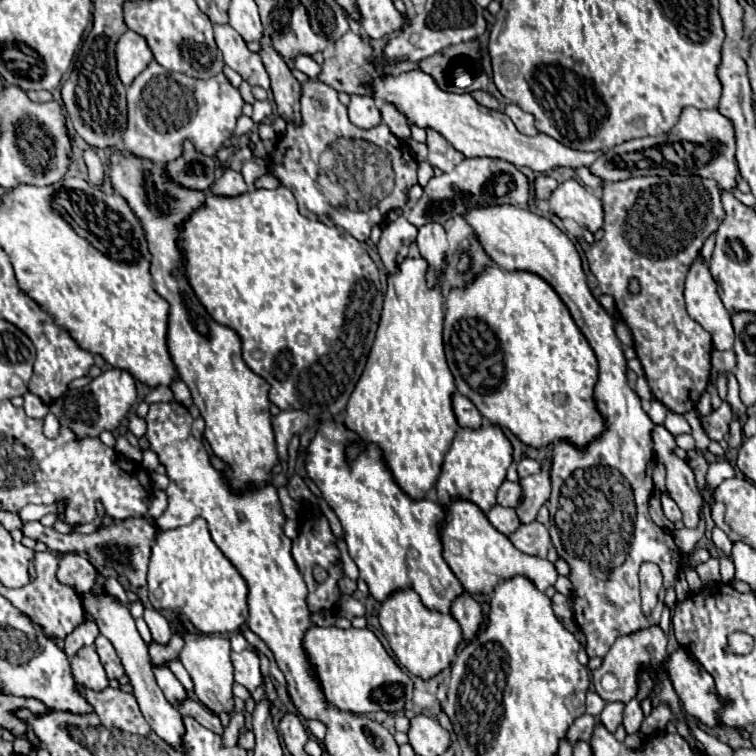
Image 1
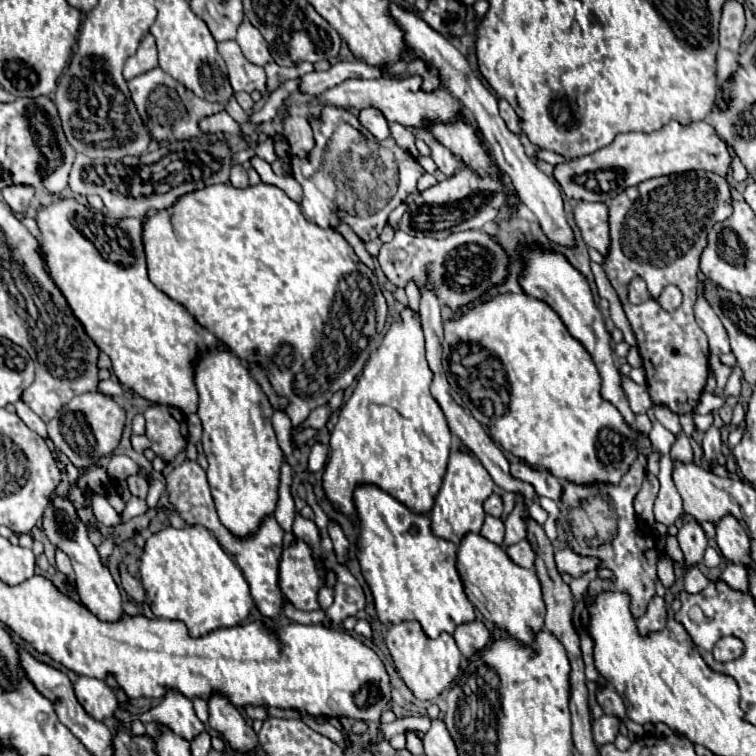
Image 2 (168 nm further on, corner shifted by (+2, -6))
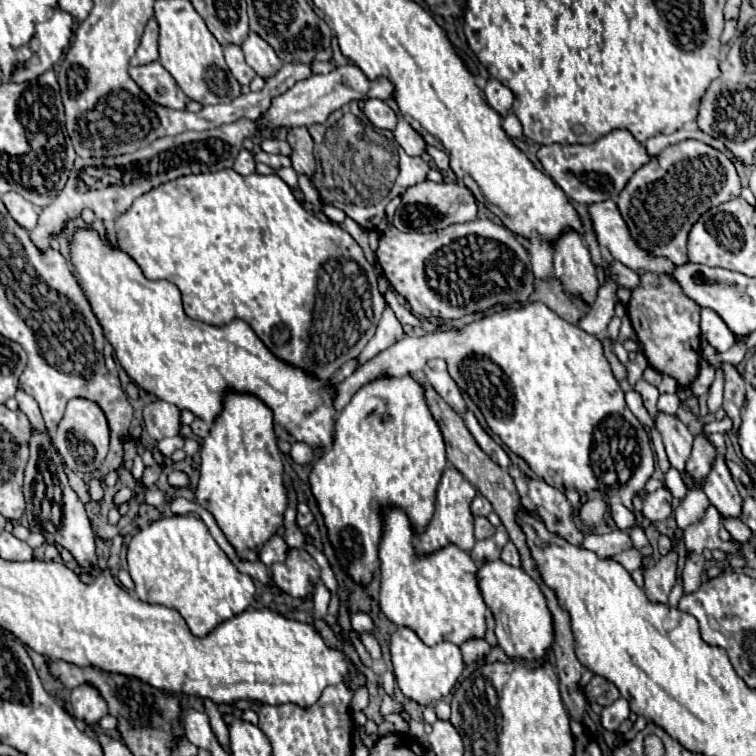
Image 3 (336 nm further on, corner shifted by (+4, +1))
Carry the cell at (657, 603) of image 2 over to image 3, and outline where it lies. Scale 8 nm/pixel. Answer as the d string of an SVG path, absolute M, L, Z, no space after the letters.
M676 529L672 539L672 549L664 557L660 557L652 567L644 571L644 589L650 601L664 603L672 585L676 583L676 563L678 563L678 541L682 539L682 529Z

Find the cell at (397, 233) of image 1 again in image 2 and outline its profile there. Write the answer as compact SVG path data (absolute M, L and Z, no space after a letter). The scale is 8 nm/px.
M482 230L450 234L444 240L414 238L406 232L396 232L396 236L380 248L378 262L386 278L400 288L404 288L408 280L416 280L420 286L420 282L424 282L424 270L432 270L432 278L436 278L436 290L440 290L440 300L456 310L480 298L486 288L502 282L506 278L508 258L500 244Z

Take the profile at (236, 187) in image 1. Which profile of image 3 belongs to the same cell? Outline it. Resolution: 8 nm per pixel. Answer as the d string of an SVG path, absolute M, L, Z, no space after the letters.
M242 149L240 155L234 161L234 171L238 171L240 175L250 175L256 171L256 161L254 161L254 153Z

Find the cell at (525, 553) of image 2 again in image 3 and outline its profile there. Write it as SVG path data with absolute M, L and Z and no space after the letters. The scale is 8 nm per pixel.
M508 541L508 543L504 545L500 559L502 559L504 563L512 565L512 567L520 567L520 555L518 555L518 549L514 547L514 543L512 543L512 541Z

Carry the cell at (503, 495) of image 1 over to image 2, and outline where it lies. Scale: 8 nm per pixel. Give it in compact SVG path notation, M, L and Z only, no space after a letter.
M494 492L494 494L484 502L484 510L486 510L486 514L500 518L502 512L504 512L504 506L502 506L502 498L500 498L500 494Z

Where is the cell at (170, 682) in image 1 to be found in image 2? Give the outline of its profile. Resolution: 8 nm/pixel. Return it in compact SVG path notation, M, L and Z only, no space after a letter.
M168 688L166 694L160 698L160 704L140 718L142 722L164 722L186 740L192 740L198 732L204 730L204 724L194 714L192 702L176 688Z

